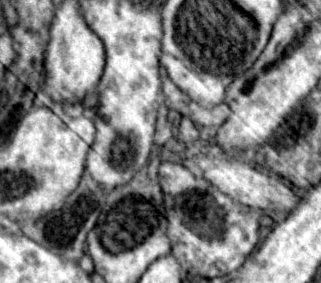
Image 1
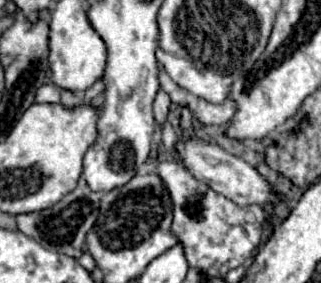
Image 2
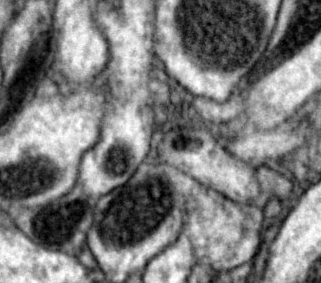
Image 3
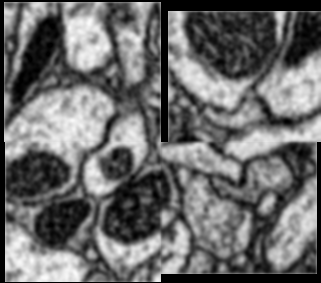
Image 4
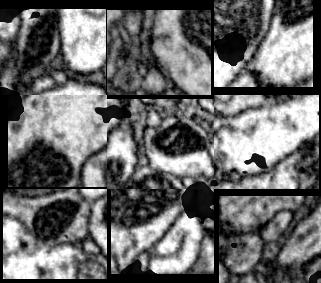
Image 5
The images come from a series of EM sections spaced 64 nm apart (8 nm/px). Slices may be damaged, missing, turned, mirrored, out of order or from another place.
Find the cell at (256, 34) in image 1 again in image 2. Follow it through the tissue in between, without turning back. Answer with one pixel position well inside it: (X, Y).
(218, 18)

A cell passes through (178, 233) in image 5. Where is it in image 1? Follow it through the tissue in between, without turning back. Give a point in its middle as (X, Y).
(160, 282)

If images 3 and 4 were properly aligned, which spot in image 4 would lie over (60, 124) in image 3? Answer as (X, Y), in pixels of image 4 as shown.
(63, 125)

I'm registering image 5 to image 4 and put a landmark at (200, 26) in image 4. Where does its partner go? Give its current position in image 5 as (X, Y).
(190, 25)

